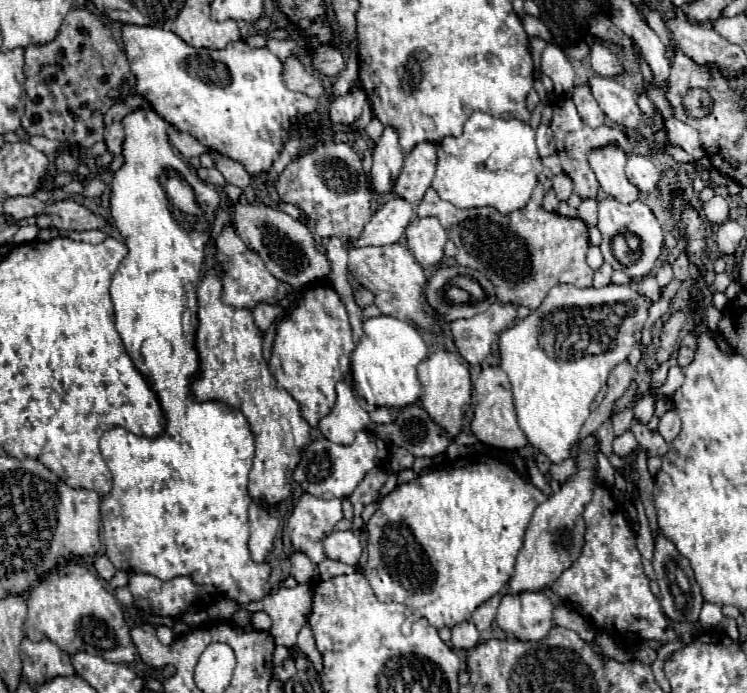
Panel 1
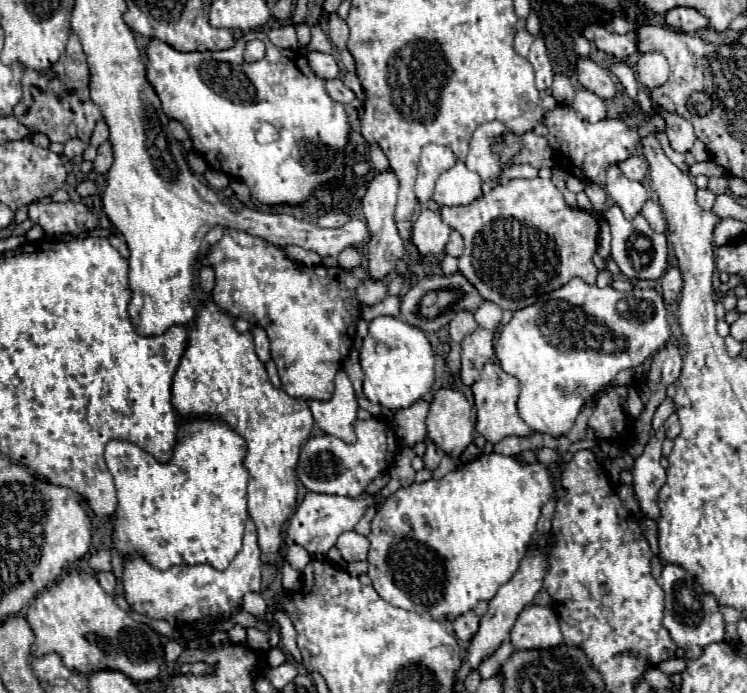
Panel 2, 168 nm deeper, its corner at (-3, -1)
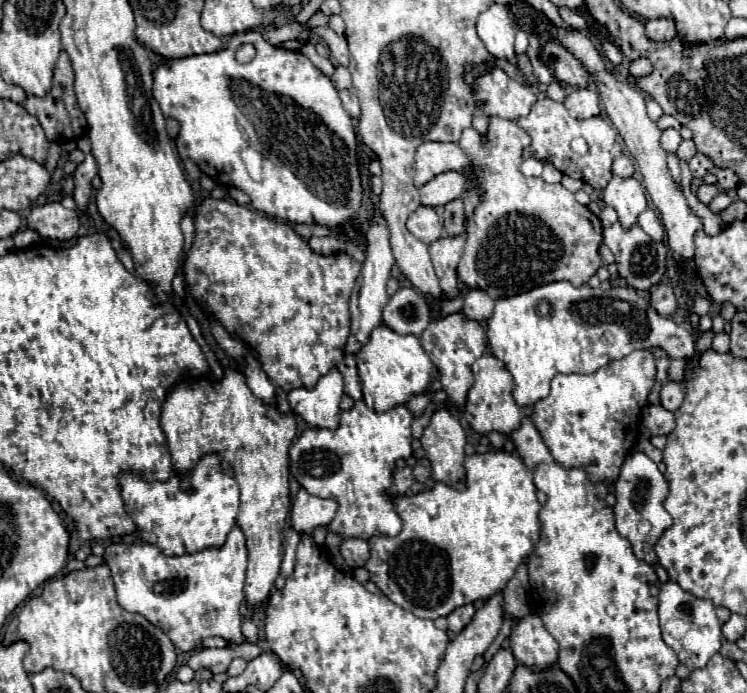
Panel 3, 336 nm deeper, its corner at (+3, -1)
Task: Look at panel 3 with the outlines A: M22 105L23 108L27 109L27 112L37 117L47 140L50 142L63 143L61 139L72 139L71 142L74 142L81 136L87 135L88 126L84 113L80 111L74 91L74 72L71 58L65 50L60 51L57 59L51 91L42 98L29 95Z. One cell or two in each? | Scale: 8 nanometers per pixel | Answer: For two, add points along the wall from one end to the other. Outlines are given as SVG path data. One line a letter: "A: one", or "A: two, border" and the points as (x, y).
A: one

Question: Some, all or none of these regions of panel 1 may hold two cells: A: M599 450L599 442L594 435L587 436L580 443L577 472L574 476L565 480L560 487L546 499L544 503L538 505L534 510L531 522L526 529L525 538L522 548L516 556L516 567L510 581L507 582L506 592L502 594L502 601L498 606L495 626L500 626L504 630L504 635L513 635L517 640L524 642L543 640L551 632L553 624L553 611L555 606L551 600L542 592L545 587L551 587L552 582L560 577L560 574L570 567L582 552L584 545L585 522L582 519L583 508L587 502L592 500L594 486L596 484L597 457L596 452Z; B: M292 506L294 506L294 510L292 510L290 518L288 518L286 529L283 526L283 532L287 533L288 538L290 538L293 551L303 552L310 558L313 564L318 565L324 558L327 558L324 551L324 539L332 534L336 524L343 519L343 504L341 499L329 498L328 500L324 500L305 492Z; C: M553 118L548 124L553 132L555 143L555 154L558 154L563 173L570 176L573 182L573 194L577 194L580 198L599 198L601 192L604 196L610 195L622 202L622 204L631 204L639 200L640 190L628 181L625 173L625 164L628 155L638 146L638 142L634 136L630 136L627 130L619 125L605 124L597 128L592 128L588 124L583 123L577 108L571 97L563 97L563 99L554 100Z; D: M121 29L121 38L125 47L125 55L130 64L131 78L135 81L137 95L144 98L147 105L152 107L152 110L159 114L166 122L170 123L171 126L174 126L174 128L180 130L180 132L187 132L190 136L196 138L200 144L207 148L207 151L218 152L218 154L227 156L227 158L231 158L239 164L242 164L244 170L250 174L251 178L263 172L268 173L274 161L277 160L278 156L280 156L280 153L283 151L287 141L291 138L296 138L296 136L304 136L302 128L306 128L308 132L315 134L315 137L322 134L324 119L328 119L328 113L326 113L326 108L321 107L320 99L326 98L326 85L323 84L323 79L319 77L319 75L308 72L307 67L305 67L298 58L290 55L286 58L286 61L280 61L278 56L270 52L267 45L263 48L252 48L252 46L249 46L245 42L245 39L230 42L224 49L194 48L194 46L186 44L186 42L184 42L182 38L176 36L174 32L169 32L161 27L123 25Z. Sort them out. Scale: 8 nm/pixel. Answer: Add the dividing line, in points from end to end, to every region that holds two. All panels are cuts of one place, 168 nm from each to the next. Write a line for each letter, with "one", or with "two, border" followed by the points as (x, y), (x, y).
A: two, border (541, 591), (527, 590), (516, 594), (505, 592)
B: one
C: two, border (627, 155), (619, 147), (611, 144), (593, 149), (588, 154), (589, 167), (601, 191)
D: two, border (283, 61), (284, 69), (282, 76), (285, 84), (289, 88), (316, 96), (319, 99)

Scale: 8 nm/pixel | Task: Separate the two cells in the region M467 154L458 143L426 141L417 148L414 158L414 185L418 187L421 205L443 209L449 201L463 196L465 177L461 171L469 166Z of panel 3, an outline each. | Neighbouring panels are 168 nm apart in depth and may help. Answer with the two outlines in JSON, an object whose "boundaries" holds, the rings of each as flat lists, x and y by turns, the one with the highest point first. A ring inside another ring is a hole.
{"boundaries":[[[426,141,415,152,414,185,419,188,446,171,461,172,469,164,458,143]],[[446,171,435,175,418,190,421,205,441,210,449,201,463,196,465,177,461,175,461,172]]]}

